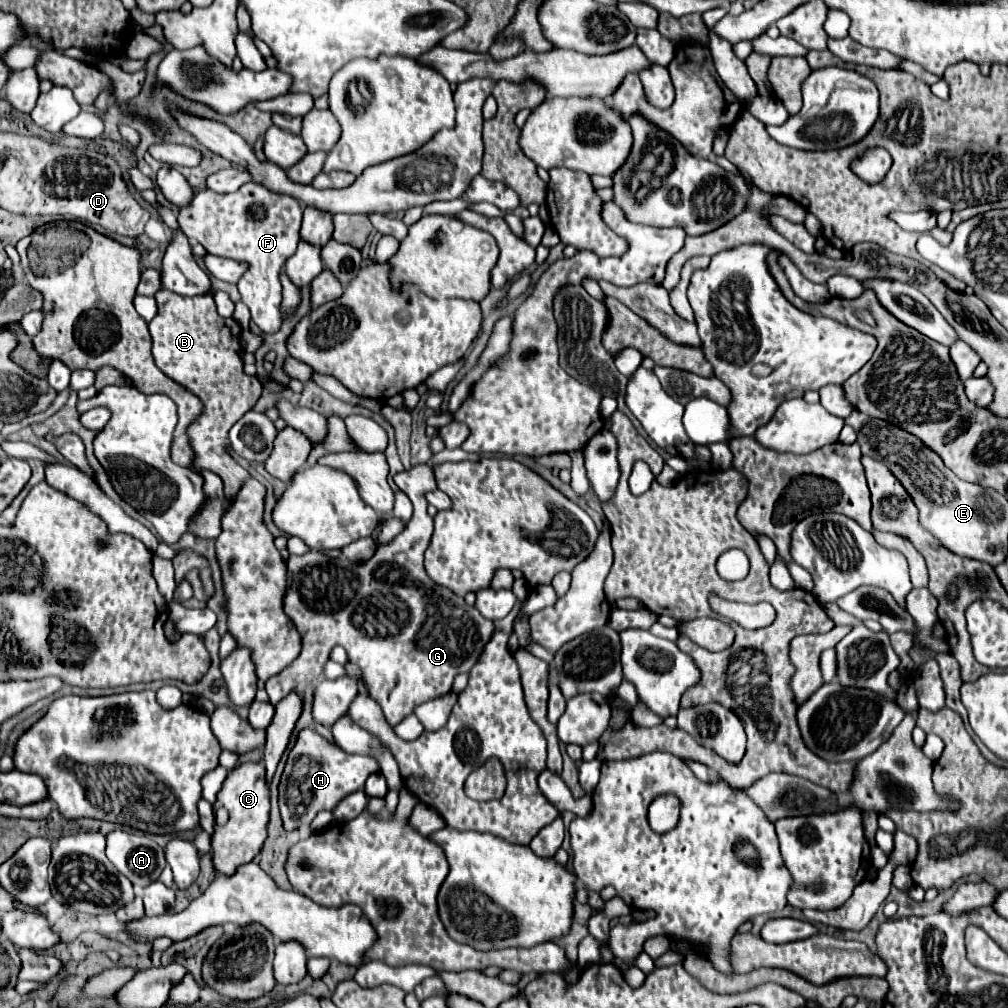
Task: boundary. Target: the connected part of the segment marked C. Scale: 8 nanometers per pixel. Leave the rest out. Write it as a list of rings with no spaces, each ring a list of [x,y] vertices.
[[[245,763],[233,769],[225,779],[223,789],[217,793],[213,811],[219,807],[227,809],[229,821],[211,835],[213,869],[217,875],[233,875],[241,865],[253,861],[267,837],[265,829],[269,821],[269,787],[265,781],[265,769],[259,763]]]

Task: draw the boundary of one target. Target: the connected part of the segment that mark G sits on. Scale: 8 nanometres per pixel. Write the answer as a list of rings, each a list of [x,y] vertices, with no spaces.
[[[417,465],[409,471],[401,471],[397,473],[397,487],[413,504],[411,521],[393,541],[377,547],[369,561],[359,565],[343,565],[341,557],[331,561],[331,557],[323,553],[311,551],[301,557],[291,555],[287,559],[287,589],[283,609],[301,633],[301,653],[281,673],[273,675],[265,683],[273,705],[285,699],[291,691],[299,691],[315,681],[319,677],[319,667],[323,667],[329,651],[335,645],[341,645],[345,647],[349,661],[361,669],[361,679],[369,689],[369,697],[381,705],[385,719],[391,721],[391,725],[397,725],[403,717],[411,715],[417,705],[447,695],[455,675],[467,673],[475,665],[475,659],[481,655],[485,641],[489,641],[491,633],[495,631],[493,621],[481,619],[481,615],[475,613],[461,597],[453,595],[449,589],[437,587],[423,569],[423,553],[433,533],[433,519],[429,517],[428,503],[423,495],[437,489],[433,469],[427,465]]]

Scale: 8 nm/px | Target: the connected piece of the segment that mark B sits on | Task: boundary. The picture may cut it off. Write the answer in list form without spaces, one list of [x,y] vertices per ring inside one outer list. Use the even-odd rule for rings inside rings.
[[[159,289],[155,293],[155,301],[159,305],[159,313],[149,323],[155,365],[167,377],[179,385],[185,385],[185,389],[191,393],[197,393],[203,403],[201,415],[197,415],[197,421],[193,421],[193,425],[187,429],[189,445],[193,445],[195,453],[191,469],[195,473],[203,473],[207,469],[219,475],[225,485],[225,495],[231,499],[237,495],[249,473],[239,467],[235,459],[225,451],[227,431],[243,413],[255,405],[257,397],[261,395],[257,377],[251,377],[243,371],[239,345],[241,327],[227,327],[227,319],[217,313],[211,291],[205,295],[185,297],[167,289]]]

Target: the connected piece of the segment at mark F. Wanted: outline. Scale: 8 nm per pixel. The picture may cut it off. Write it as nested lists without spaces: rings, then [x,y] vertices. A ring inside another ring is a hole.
[[[251,181],[233,193],[219,195],[215,191],[201,191],[193,203],[179,211],[179,229],[199,241],[207,253],[249,263],[249,269],[239,279],[237,287],[241,301],[251,311],[251,321],[263,333],[275,333],[281,327],[281,281],[279,273],[287,257],[291,257],[299,243],[301,205],[289,195],[277,195],[263,185]]]

